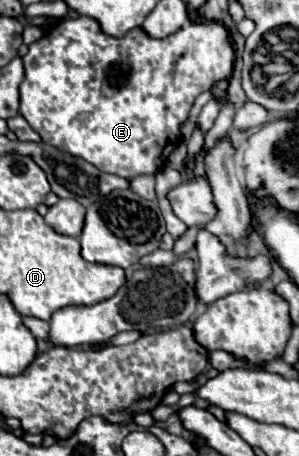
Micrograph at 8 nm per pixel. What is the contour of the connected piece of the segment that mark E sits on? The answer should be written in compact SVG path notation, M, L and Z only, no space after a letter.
M78 16L78 18L66 18L66 20L50 26L48 32L40 40L30 44L30 50L24 56L24 68L26 68L26 78L20 84L20 112L28 120L28 124L40 134L42 142L52 144L58 150L68 152L72 156L78 156L78 158L94 164L102 172L116 174L116 176L122 176L122 178L128 180L128 178L134 178L134 176L140 176L140 174L156 174L156 170L160 170L160 166L164 166L164 160L166 160L170 148L174 148L180 140L180 126L188 120L188 114L192 110L192 104L194 104L196 96L210 90L218 80L224 80L232 74L234 46L232 46L228 30L218 22L198 22L198 24L180 28L172 36L166 36L166 38L158 40L158 38L146 36L146 32L142 32L142 28L132 28L122 38L106 36L102 32L98 20L94 20L90 16Z

